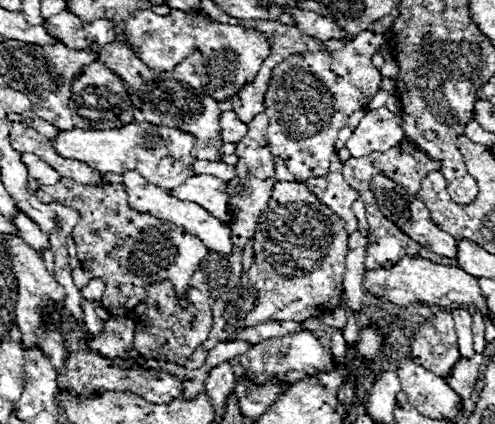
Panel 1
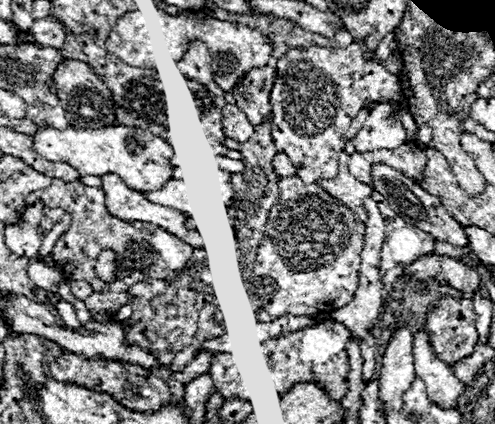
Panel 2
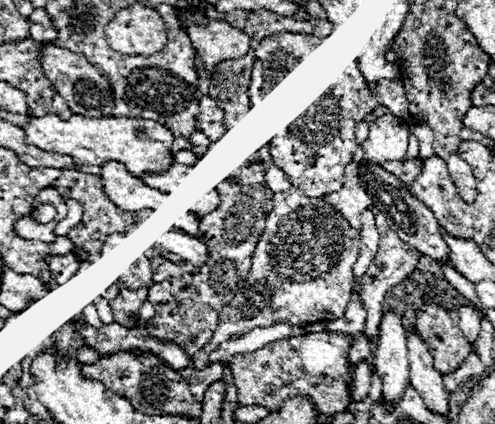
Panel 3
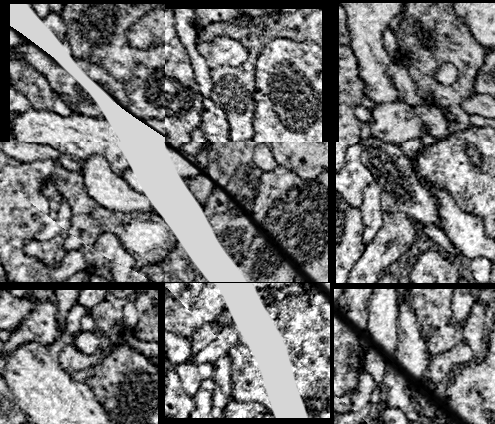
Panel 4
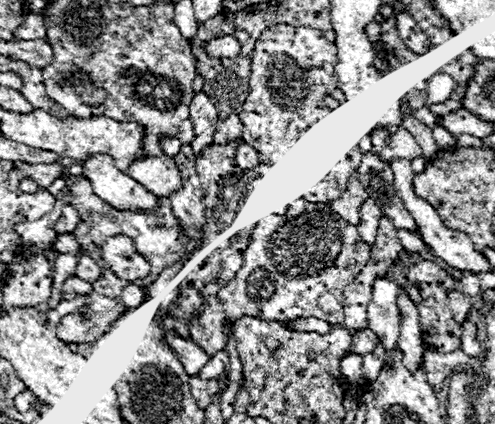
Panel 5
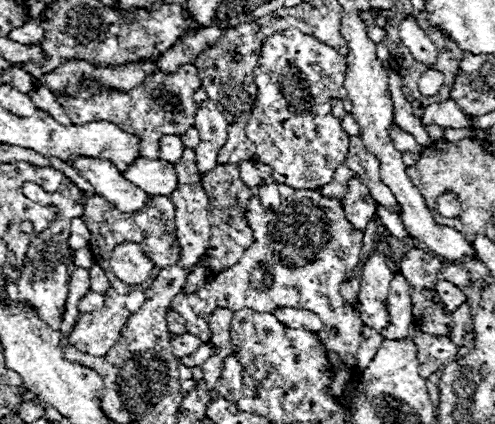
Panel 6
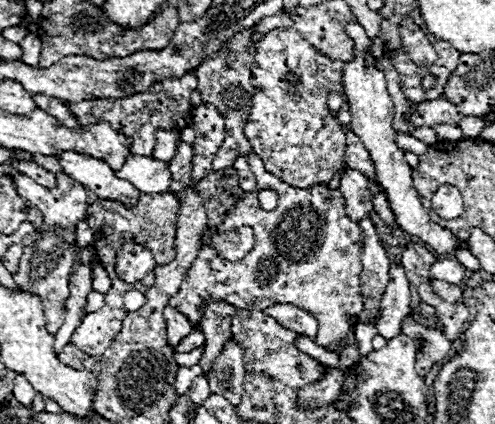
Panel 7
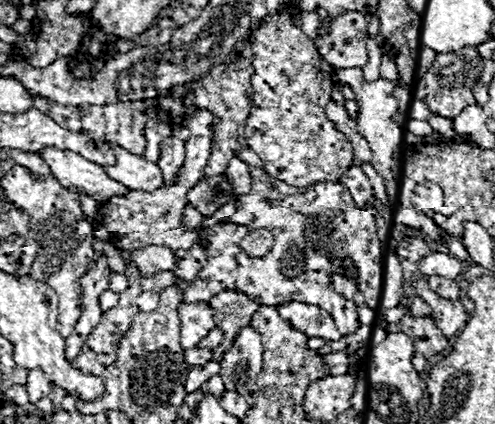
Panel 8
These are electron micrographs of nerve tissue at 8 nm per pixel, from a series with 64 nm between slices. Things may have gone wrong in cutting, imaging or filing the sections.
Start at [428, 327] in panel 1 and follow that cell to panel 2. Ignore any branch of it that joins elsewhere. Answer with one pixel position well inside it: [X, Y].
[453, 336]

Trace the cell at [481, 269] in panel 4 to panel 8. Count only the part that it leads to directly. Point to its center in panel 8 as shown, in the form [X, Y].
[437, 264]

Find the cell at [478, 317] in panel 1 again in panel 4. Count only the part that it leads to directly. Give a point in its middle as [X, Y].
[474, 329]

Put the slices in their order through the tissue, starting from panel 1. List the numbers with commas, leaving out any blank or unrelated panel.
1, 2, 3, 4, 5, 6, 7, 8

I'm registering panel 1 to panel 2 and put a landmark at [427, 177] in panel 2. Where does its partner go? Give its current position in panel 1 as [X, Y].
[417, 180]

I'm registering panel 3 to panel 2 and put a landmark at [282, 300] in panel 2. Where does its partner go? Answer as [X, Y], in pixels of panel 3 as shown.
[275, 311]

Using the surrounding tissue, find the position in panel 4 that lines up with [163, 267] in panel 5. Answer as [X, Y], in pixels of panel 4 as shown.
[151, 262]

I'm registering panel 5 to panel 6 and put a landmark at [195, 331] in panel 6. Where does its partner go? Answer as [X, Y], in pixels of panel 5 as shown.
[201, 338]

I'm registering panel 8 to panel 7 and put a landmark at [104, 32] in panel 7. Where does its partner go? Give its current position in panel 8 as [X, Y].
[103, 33]

